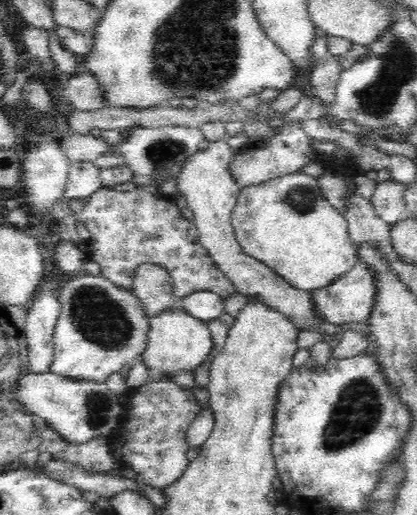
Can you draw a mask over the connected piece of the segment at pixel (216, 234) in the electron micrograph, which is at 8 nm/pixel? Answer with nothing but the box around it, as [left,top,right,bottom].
[175,141,324,327]

